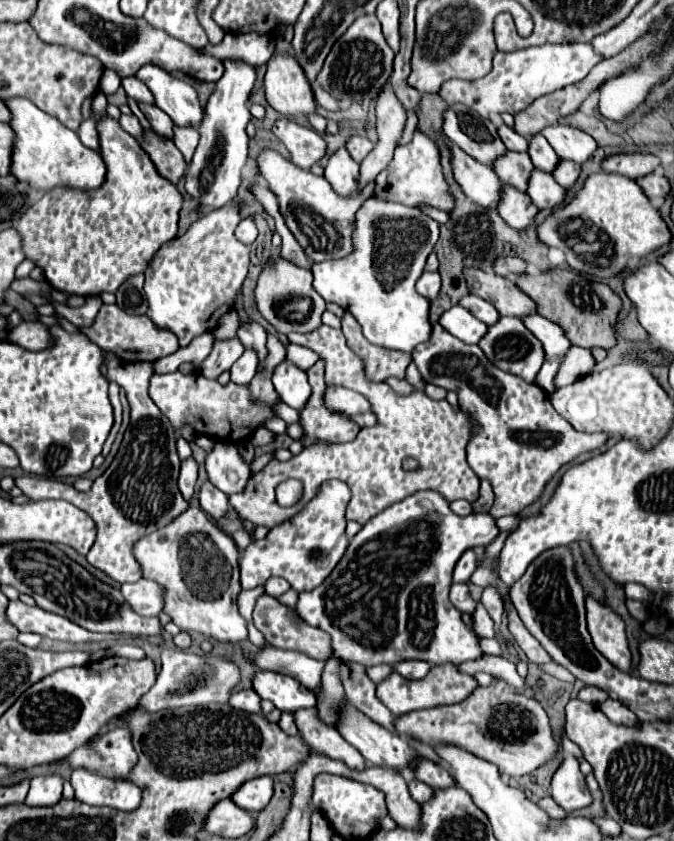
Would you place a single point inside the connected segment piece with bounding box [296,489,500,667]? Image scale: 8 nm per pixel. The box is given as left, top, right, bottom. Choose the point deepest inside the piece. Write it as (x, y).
(387, 600)

